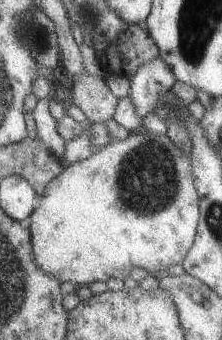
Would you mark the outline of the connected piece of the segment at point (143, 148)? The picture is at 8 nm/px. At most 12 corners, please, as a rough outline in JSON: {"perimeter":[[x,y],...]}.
{"perimeter":[[145,129],[69,164],[31,217],[89,286],[184,265],[192,158]]}

